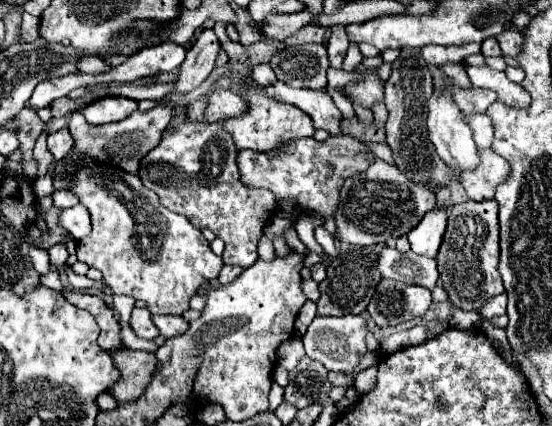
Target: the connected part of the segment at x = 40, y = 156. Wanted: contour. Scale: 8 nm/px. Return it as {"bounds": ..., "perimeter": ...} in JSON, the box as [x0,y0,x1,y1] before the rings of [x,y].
{"bounds":[33,130,54,177],"perimeter":[[[44,130],[38,137],[33,149],[33,158],[36,160],[39,169],[39,177],[46,174],[48,165],[54,160],[54,156],[47,148],[48,130]]]}

